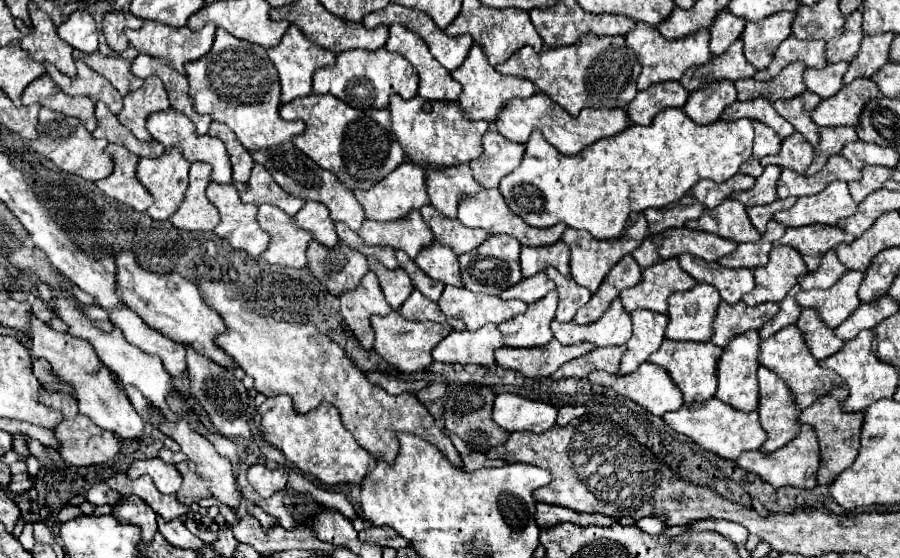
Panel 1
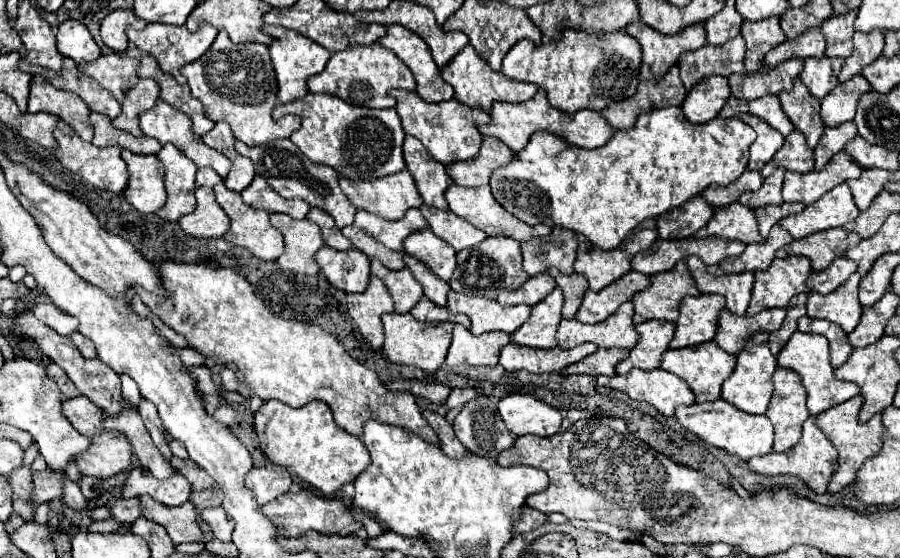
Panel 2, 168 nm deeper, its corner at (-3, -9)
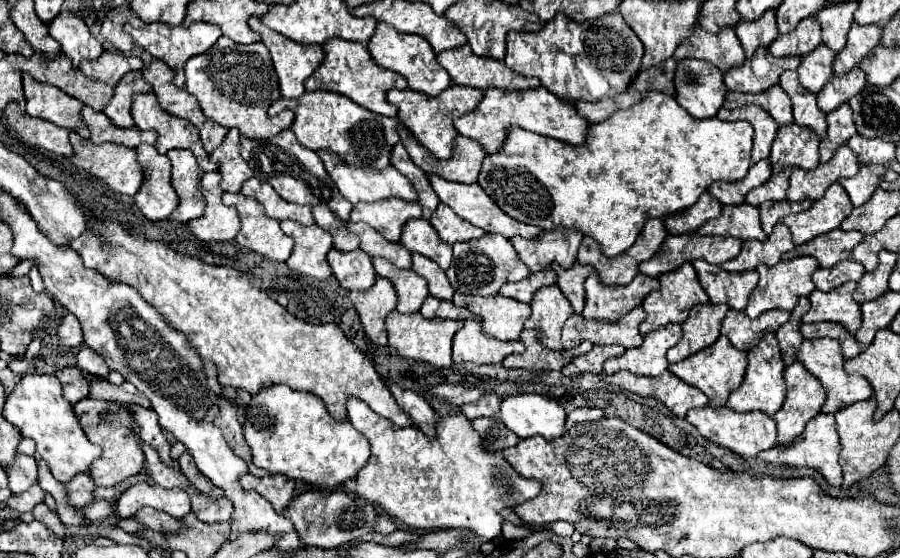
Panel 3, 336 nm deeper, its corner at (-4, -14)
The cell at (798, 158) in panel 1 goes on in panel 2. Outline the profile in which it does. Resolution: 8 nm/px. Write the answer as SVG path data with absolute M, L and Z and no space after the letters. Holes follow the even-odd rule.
M793 131L785 137L783 147L773 155L773 159L763 167L761 175L769 177L777 167L785 167L795 173L809 173L813 171L813 151L807 147L803 133Z

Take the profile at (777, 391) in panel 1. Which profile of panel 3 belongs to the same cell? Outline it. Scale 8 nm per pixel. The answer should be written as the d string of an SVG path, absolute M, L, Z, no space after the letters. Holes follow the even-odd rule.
M792 362L784 372L786 380L786 400L782 408L774 414L778 424L776 444L792 442L808 424L810 418L820 414L820 408L826 398L826 390L820 386L818 378L812 378L808 370L804 370L802 362Z

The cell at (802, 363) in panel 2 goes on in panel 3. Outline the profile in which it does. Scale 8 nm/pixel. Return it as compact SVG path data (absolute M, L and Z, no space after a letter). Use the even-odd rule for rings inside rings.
M814 338L814 340L804 340L798 360L822 382L822 386L828 390L828 398L822 406L822 412L828 414L836 414L838 410L854 404L854 402L862 402L874 396L874 388L870 386L870 382L866 382L864 376L860 374L848 374L844 370L844 356L842 356L842 348L838 342L834 342L832 338Z

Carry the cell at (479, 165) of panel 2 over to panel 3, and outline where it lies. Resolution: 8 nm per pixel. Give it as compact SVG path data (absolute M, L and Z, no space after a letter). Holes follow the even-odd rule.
M400 122L396 124L396 128L400 134L400 142L408 150L412 162L416 166L420 166L424 172L440 174L446 180L462 182L462 184L476 182L480 164L486 156L484 148L478 142L458 136L458 138L454 138L454 144L452 144L452 158L440 160L434 154L428 154L428 150L424 150L424 146L420 146L420 142L416 142L416 138L412 138L412 132L408 128L404 128Z

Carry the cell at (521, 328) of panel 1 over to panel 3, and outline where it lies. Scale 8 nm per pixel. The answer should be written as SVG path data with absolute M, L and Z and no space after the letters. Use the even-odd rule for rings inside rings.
M548 286L540 288L532 302L530 302L532 314L526 322L526 328L534 328L542 332L542 342L544 346L552 350L562 350L560 342L560 330L564 322L574 314L570 302L560 294L558 286Z

